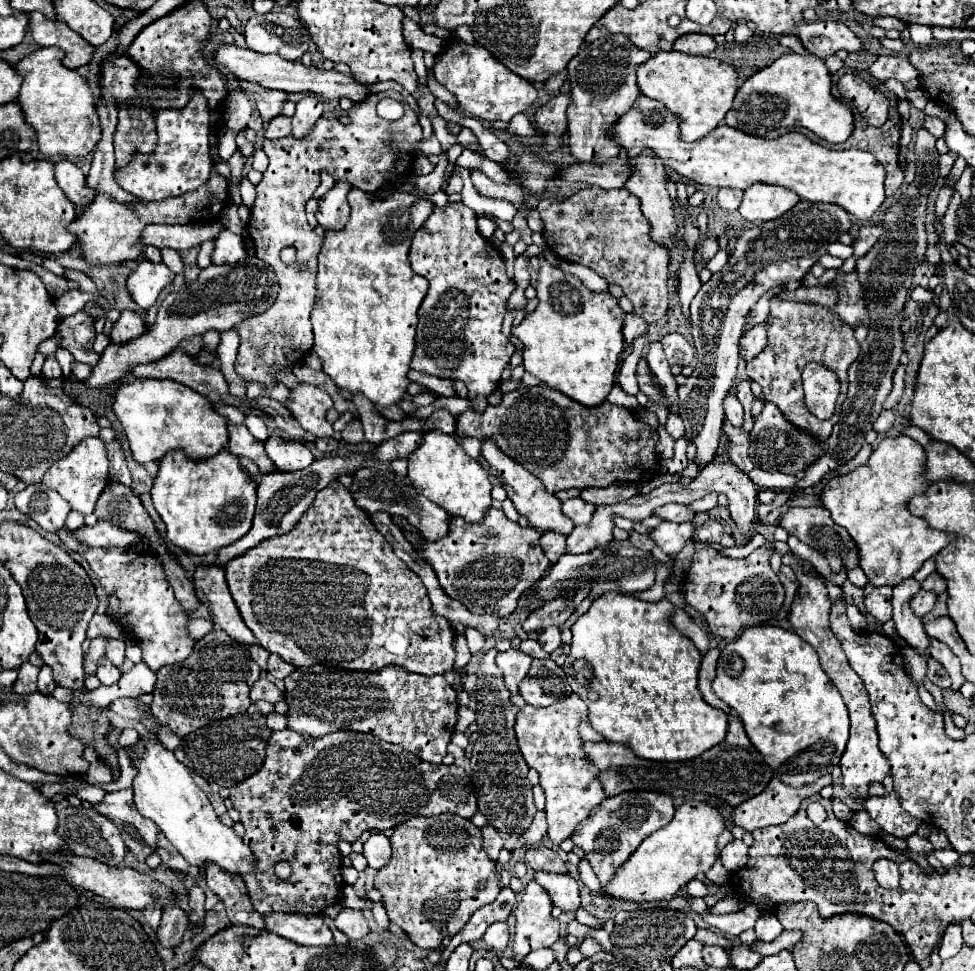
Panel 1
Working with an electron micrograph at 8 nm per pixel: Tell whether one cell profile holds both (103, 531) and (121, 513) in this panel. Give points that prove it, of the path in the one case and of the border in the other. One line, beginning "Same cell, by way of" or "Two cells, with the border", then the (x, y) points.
Two cells, with the border (99, 521), (112, 521), (112, 524), (121, 525), (124, 528), (132, 529), (132, 532), (139, 533), (139, 535), (145, 540)

